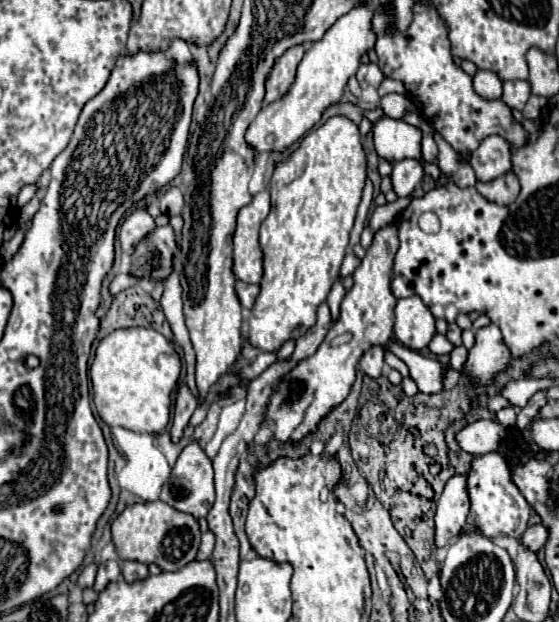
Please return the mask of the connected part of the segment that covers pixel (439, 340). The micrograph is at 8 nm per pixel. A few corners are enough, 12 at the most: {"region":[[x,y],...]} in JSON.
{"region":[[436,333],[428,349],[436,355],[448,355],[452,351],[444,335]]}

